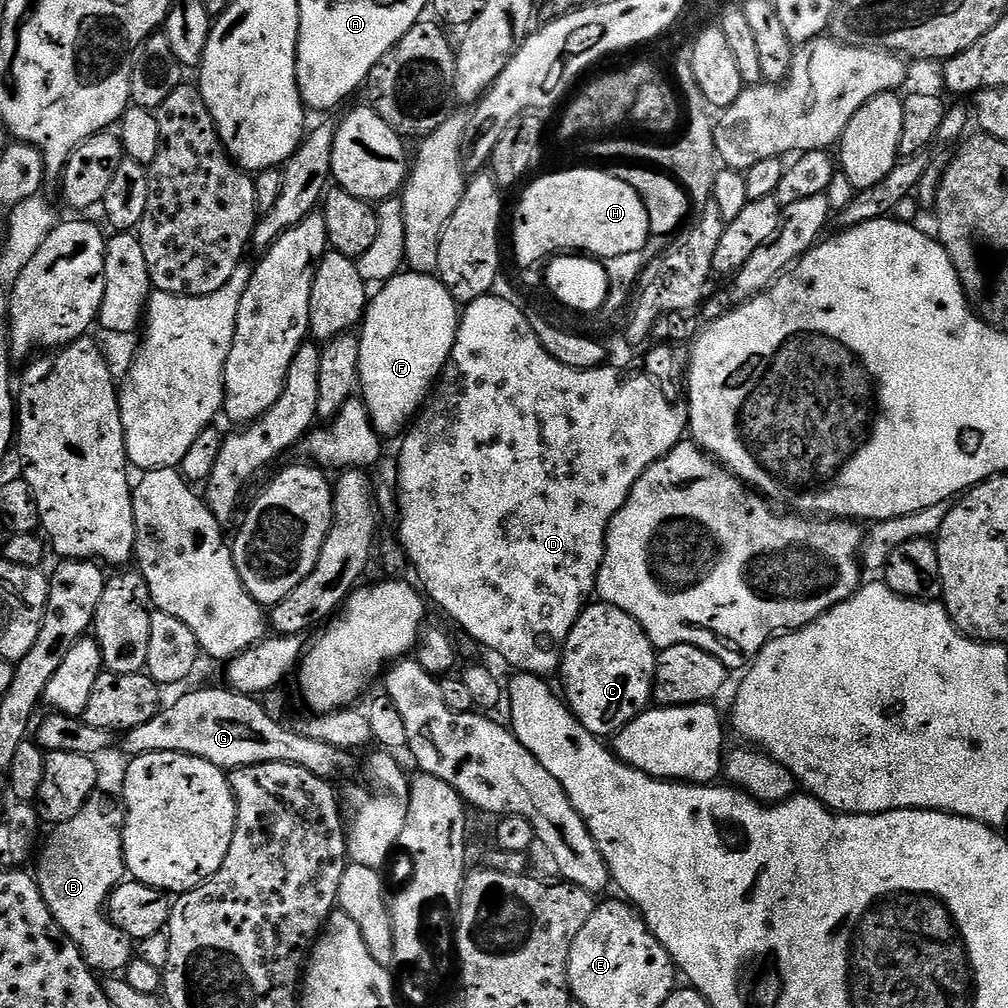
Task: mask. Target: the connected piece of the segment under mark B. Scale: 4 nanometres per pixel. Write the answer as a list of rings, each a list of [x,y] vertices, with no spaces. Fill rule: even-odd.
[[[103,790],[97,791],[85,802],[82,810],[74,814],[65,824],[55,825],[51,829],[52,837],[43,841],[35,861],[34,879],[42,898],[55,918],[56,924],[78,946],[82,958],[88,967],[97,974],[120,974],[134,959],[134,941],[132,937],[112,925],[108,918],[106,905],[108,896],[126,879],[124,866],[124,805],[119,799],[107,796]]]

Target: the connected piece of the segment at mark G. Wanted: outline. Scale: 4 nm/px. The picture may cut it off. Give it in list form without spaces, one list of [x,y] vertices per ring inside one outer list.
[[[227,686],[196,688],[178,697],[169,708],[161,707],[150,722],[123,733],[125,757],[181,752],[225,770],[251,764],[293,764],[329,782],[355,778],[355,755],[349,749],[318,742],[318,738],[310,738],[297,729],[295,732],[276,720],[279,719],[255,696],[243,696]]]

